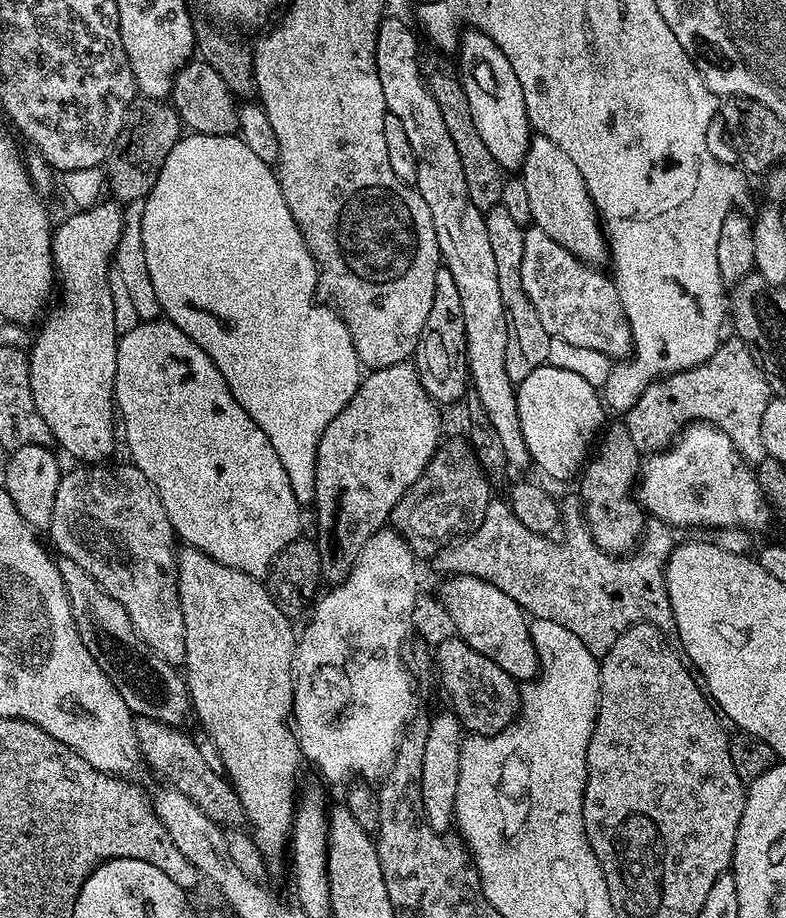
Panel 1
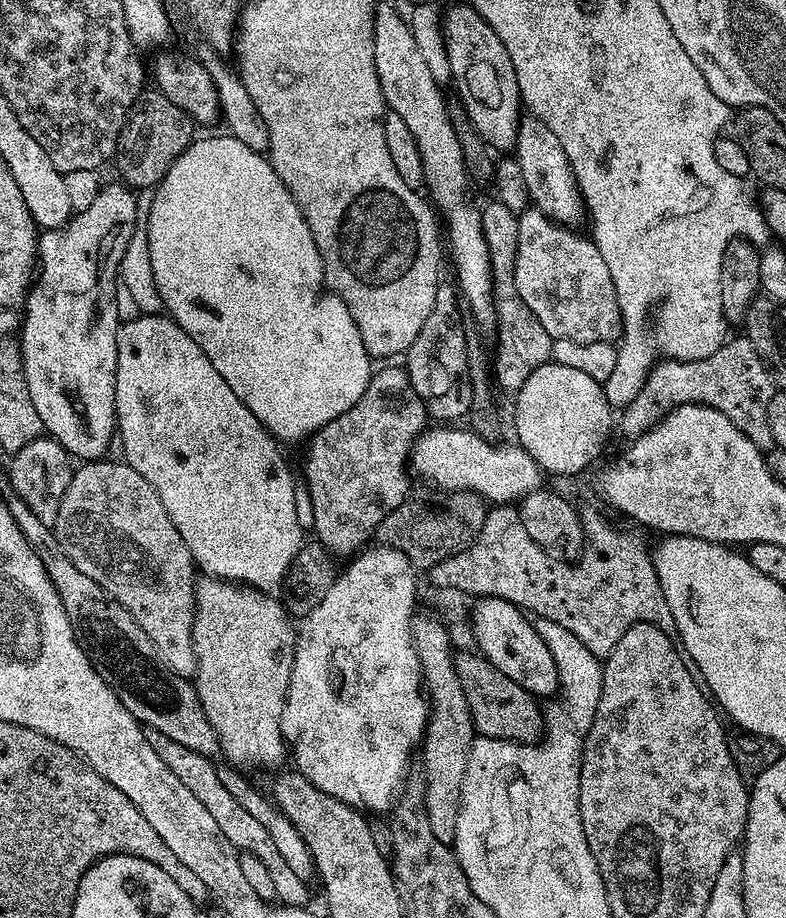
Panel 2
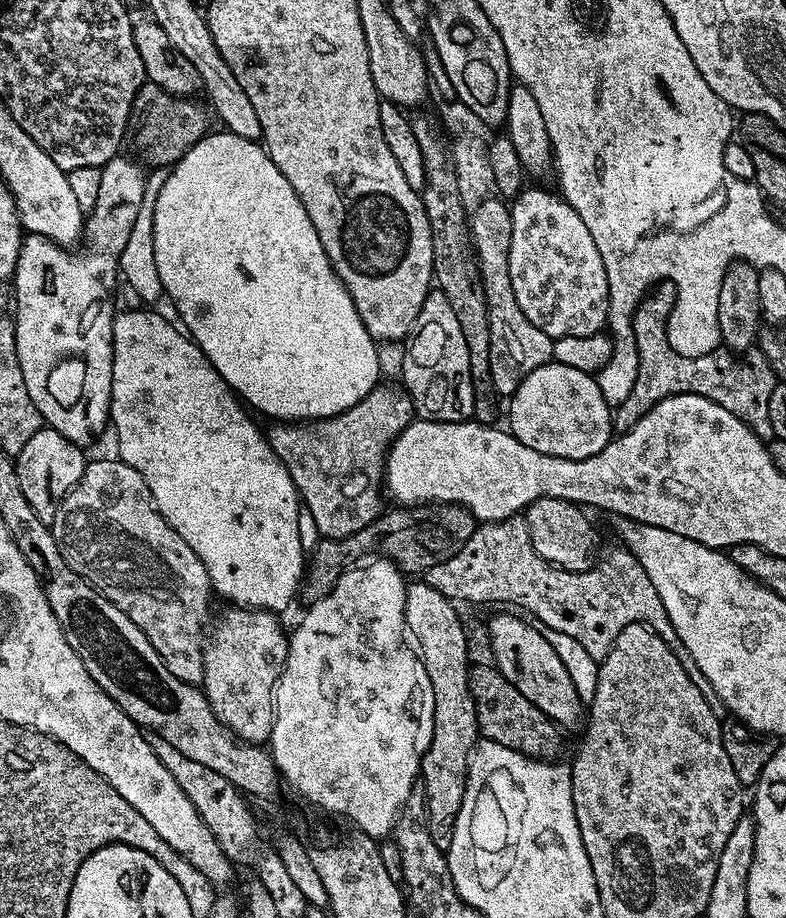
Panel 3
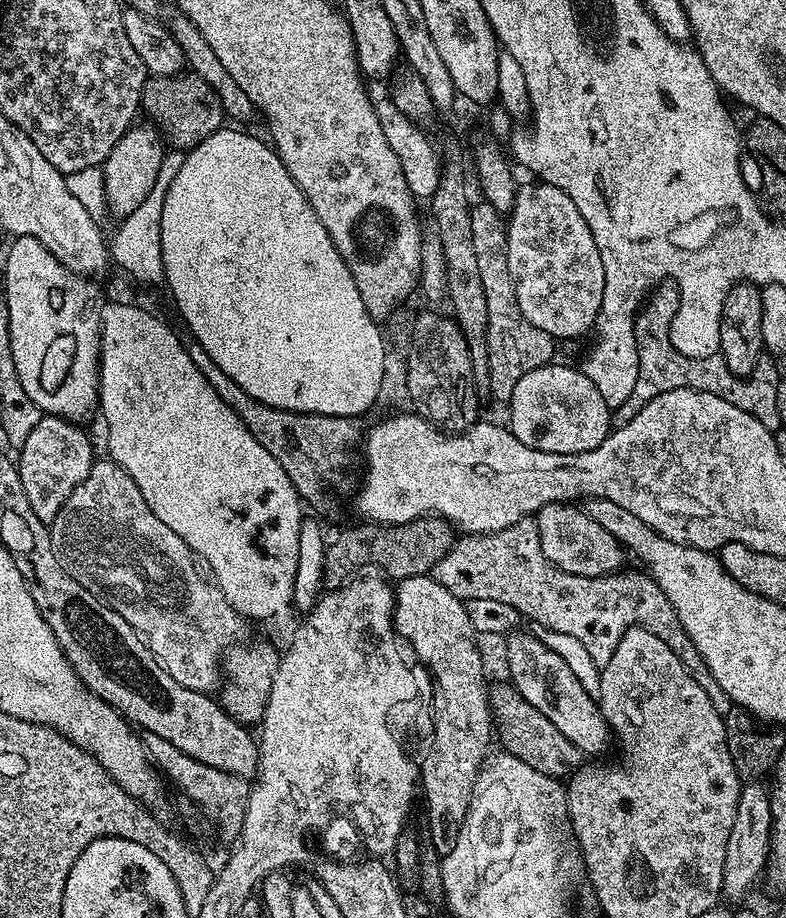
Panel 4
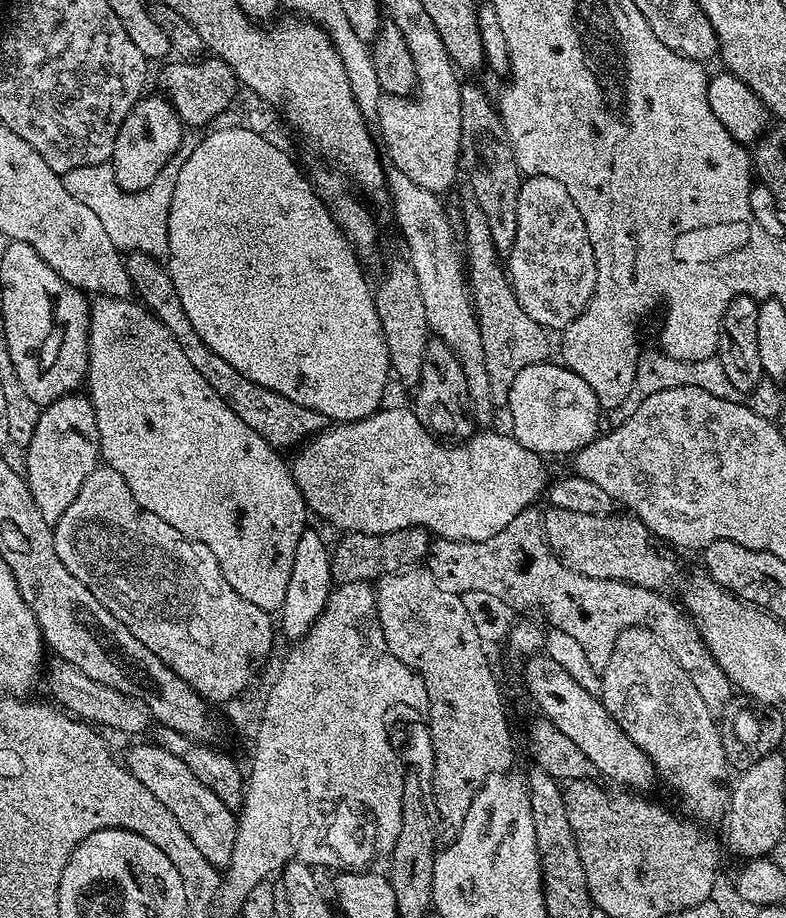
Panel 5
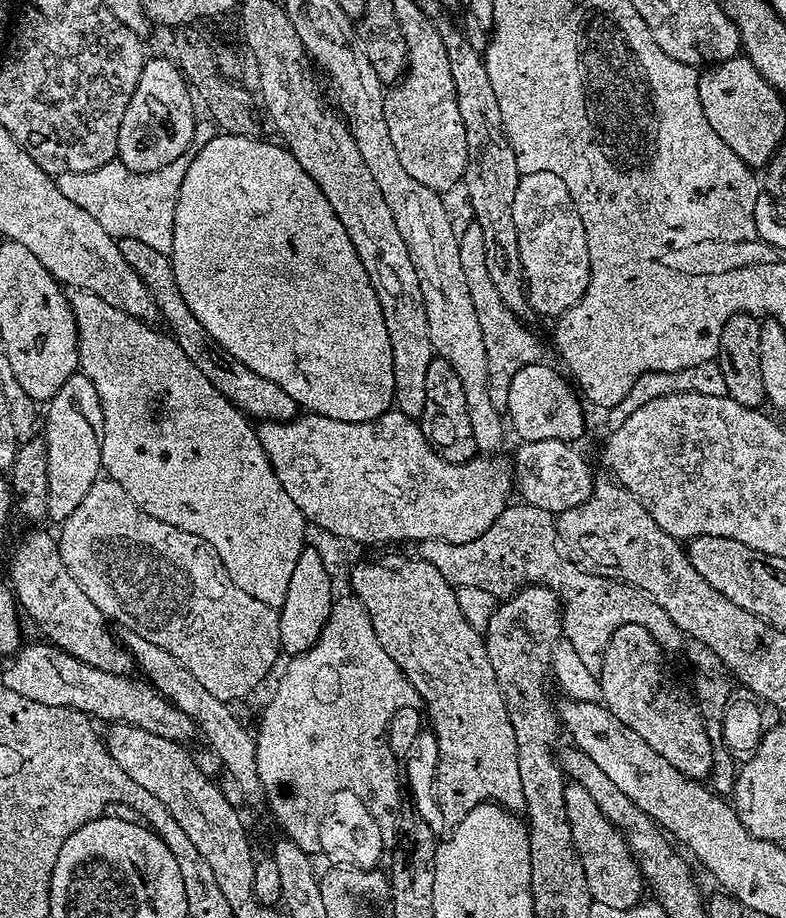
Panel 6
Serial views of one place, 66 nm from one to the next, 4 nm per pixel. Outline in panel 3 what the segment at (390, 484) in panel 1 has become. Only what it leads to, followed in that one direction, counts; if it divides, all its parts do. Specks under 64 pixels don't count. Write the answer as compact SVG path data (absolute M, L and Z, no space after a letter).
M377 383L370 394L362 398L362 402L350 406L350 410L337 416L307 422L276 422L271 425L272 429L267 429L268 445L274 454L278 454L282 466L286 466L302 504L309 508L323 539L350 538L358 534L358 530L370 526L370 522L382 514L380 492L382 496L384 462L388 448L398 438L400 431L414 419L412 399L408 396L408 391L399 383L384 383Z

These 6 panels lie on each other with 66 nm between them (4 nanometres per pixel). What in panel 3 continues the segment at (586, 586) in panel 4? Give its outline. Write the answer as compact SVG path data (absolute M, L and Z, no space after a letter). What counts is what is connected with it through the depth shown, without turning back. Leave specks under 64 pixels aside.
M517 514L505 520L481 523L476 533L450 558L446 558L446 562L438 562L438 566L423 573L422 580L453 602L465 600L468 604L500 604L496 606L523 610L544 628L570 634L570 638L579 642L586 654L598 662L610 654L618 634L622 634L626 626L647 624L664 639L670 650L674 650L678 662L682 662L686 674L690 674L690 682L702 690L702 698L706 698L710 710L714 710L716 716L727 717L728 707L718 694L714 694L714 686L706 682L706 674L698 670L698 662L690 658L690 650L682 646L682 638L674 634L674 626L670 626L666 606L662 606L662 598L658 598L654 582L646 578L646 570L642 570L634 554L627 550L619 551L610 553L605 560L603 557L593 564L589 572L555 568L536 553L524 517Z

